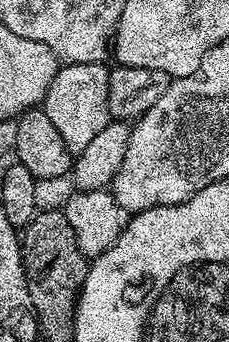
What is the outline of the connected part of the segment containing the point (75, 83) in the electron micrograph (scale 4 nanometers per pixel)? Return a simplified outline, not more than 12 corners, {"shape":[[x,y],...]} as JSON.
{"shape":[[60,65],[41,109],[72,155],[112,121],[109,70]]}

